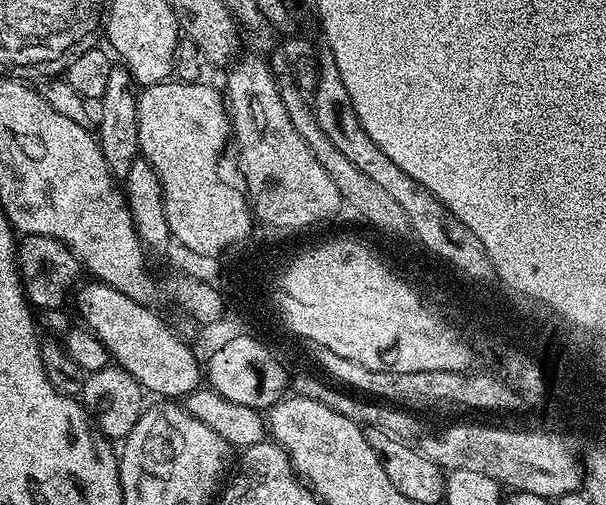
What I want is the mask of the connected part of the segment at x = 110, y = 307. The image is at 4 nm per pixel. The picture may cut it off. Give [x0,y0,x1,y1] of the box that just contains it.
[76,282,200,401]

